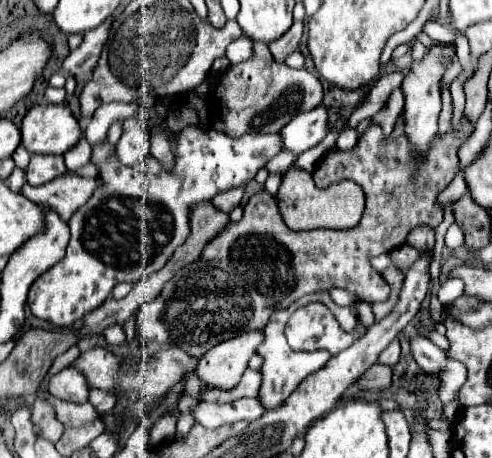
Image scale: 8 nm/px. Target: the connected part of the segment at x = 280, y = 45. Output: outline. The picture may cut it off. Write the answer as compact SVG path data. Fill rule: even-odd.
M294 21L290 31L286 31L286 35L282 35L282 39L278 39L278 41L268 45L270 53L274 55L274 59L278 59L278 63L284 63L290 53L298 51L298 45L300 45L300 39L302 39L302 31L304 31L302 21Z

